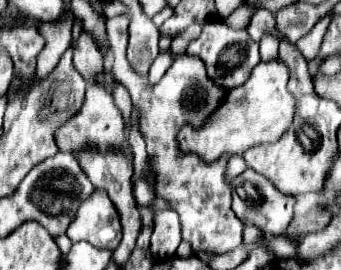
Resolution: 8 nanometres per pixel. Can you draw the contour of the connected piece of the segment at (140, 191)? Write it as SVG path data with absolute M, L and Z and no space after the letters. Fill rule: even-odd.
M143 178L135 180L135 200L139 206L151 206L151 188L143 182Z

